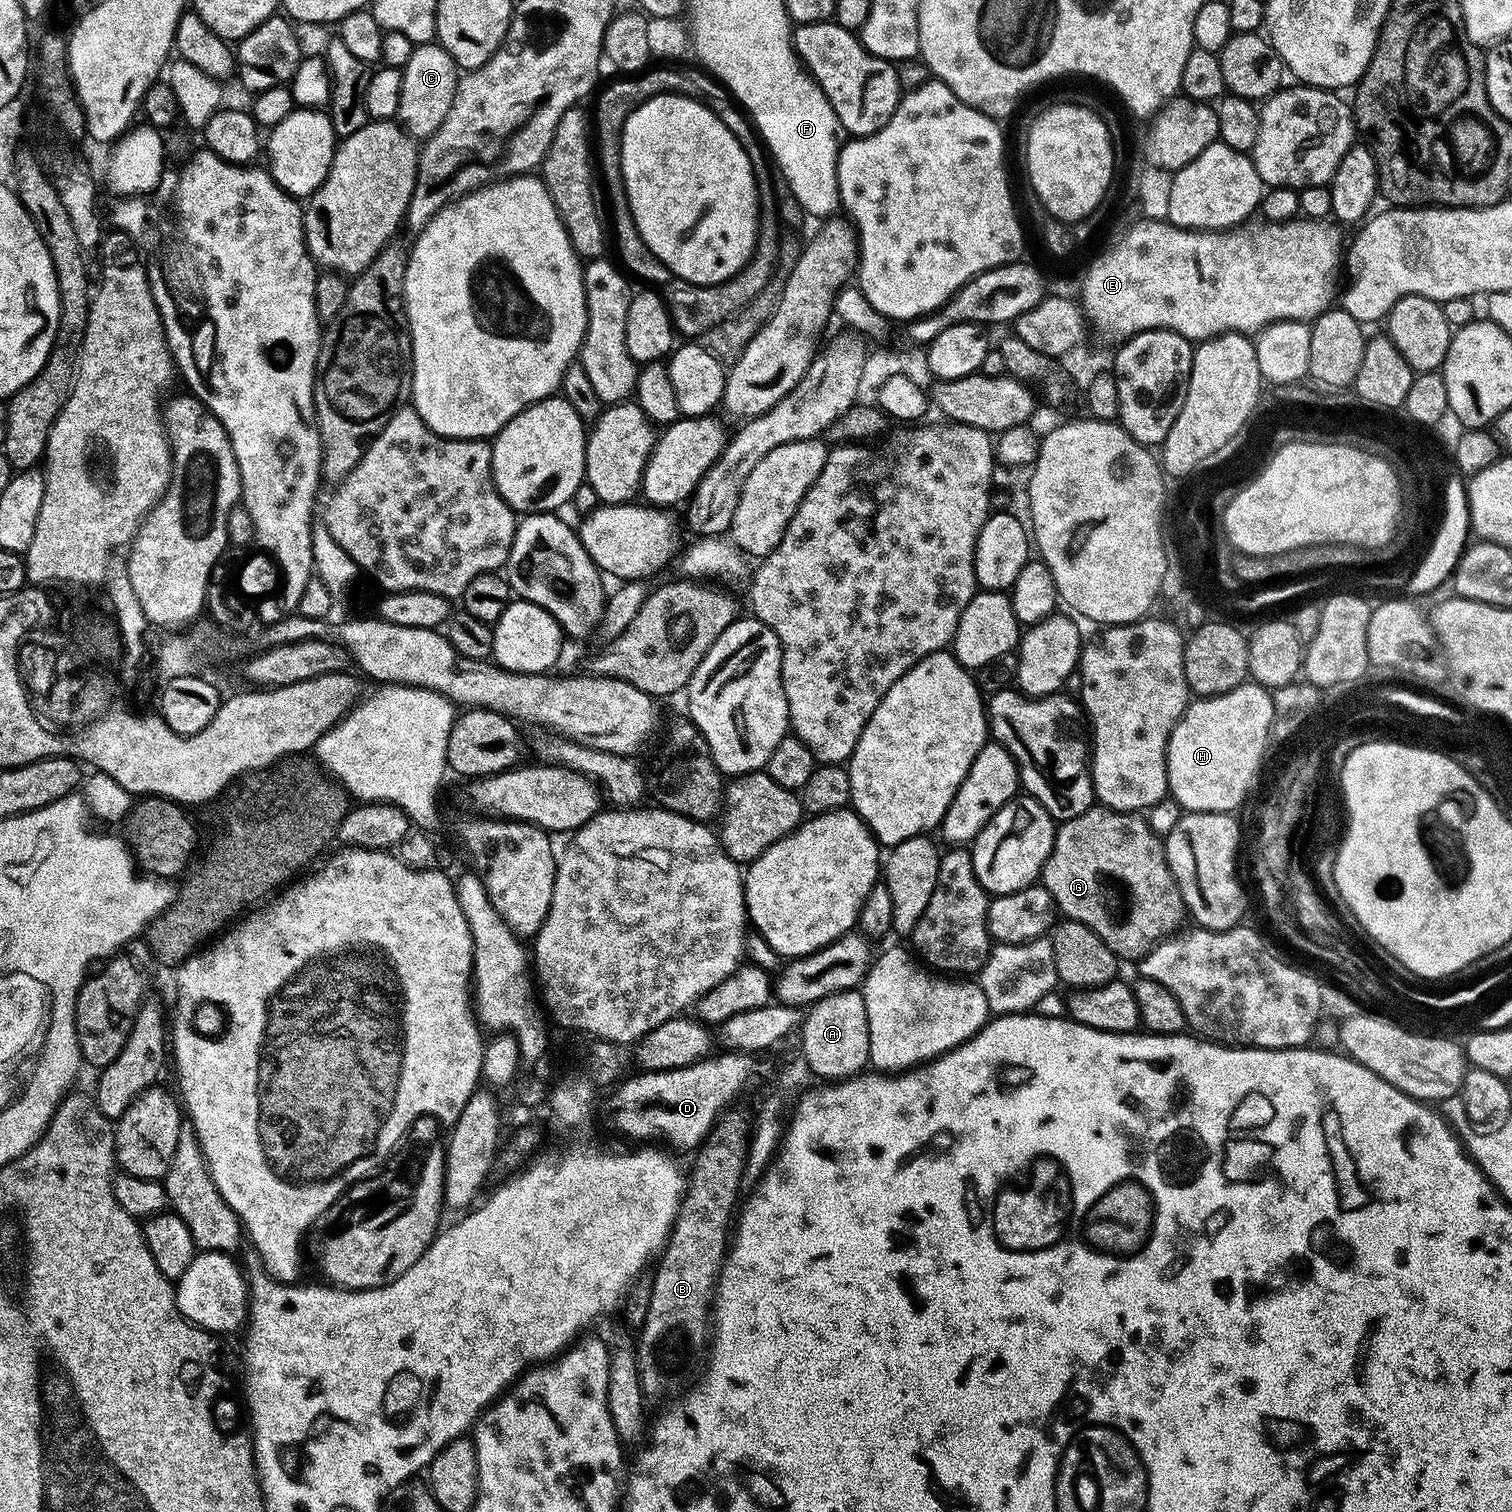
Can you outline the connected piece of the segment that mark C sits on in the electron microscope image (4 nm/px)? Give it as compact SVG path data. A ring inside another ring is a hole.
M439 43L417 44L412 49L409 60L402 67L402 94L398 102L396 116L405 132L413 138L427 138L442 126L442 121L446 118L450 110L450 102L454 102L456 93L456 81L458 79L458 69L454 58Z

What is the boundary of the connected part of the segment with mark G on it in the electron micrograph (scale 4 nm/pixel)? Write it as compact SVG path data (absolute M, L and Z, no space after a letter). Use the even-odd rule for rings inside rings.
M1093 806L1087 808L1082 814L1078 814L1078 818L1063 821L1056 829L1056 837L1054 838L1054 846L1050 850L1050 858L1046 858L1044 863L1042 886L1050 894L1055 911L1061 917L1077 920L1086 926L1090 926L1090 930L1094 930L1094 934L1098 934L1098 938L1102 938L1102 942L1106 942L1106 946L1110 946L1110 950L1117 958L1124 959L1125 956L1126 959L1132 960L1132 962L1139 961L1140 957L1147 954L1155 944L1159 944L1161 940L1173 935L1181 927L1179 924L1186 920L1184 899L1174 882L1174 874L1170 874L1170 866L1166 862L1166 854L1164 853L1163 839L1156 836L1154 830L1150 830L1148 821L1143 815L1134 812L1116 812L1113 808Z

